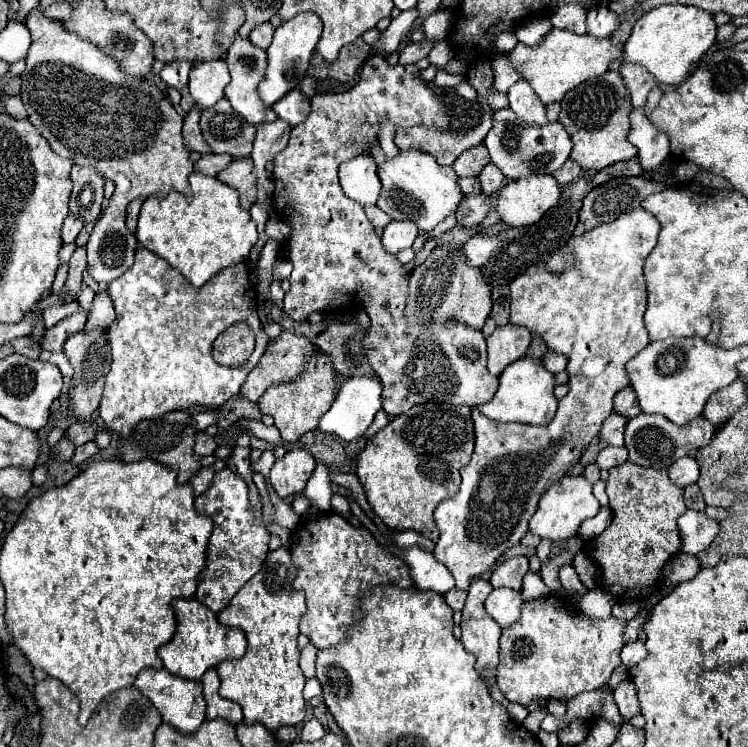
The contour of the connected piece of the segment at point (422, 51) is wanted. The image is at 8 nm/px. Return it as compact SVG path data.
M423 39L423 41L419 41L419 43L409 43L401 53L399 53L399 61L401 63L417 63L419 59L423 59L423 57L427 57L429 55L429 51L433 49L433 43L435 41L431 41L431 39Z

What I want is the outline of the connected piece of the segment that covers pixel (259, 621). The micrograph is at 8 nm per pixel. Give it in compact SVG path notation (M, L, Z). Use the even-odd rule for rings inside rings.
M285 547L271 551L261 571L249 579L231 603L217 615L221 625L239 627L247 635L247 651L237 661L221 661L215 669L221 677L221 697L233 699L243 707L243 723L261 723L269 731L283 725L297 725L305 717L303 685L305 675L299 667L299 621L305 613L305 593L295 591L291 581L295 569Z

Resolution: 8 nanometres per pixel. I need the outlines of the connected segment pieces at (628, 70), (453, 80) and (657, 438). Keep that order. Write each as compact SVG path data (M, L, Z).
M623 63L623 65L619 67L619 73L621 73L621 77L623 77L625 87L629 89L633 107L643 107L645 101L647 101L649 91L657 85L657 83L653 81L651 73L645 71L645 67L633 65L633 63Z
M444 68L439 69L435 76L435 85L439 85L439 87L455 87L463 81L465 81L463 75L451 75Z
M639 413L637 417L629 419L625 427L625 447L629 449L629 461L653 467L653 469L667 469L677 459L689 455L691 451L697 451L699 447L705 447L715 433L715 427L701 415L689 421L689 425L675 425L667 417L661 417L657 413Z

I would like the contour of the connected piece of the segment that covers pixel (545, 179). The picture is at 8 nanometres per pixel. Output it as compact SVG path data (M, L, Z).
M529 175L509 181L497 197L501 221L509 227L537 223L559 201L559 185L553 175Z

